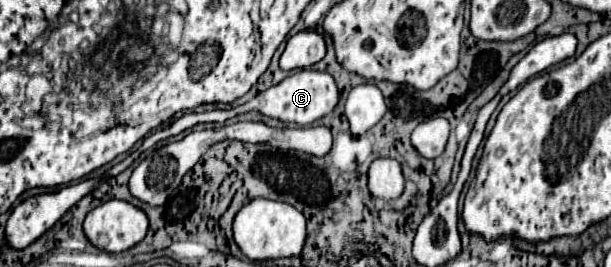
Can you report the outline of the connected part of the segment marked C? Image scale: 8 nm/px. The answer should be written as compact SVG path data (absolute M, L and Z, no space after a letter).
M302 69L290 77L286 77L282 83L258 93L252 101L240 105L240 107L234 107L234 109L228 109L228 111L206 111L206 113L186 113L182 115L180 119L176 119L170 127L166 129L160 129L156 133L148 135L142 142L139 149L133 151L128 155L126 159L122 162L117 163L112 168L110 168L105 175L108 177L116 177L124 169L127 169L135 160L137 160L140 155L146 150L154 146L154 143L162 141L162 139L168 139L168 137L176 137L180 135L182 131L188 131L192 129L194 125L198 123L224 123L236 115L242 115L242 113L248 113L248 111L260 111L262 115L268 115L272 119L278 119L282 123L296 123L296 125L312 125L314 121L322 119L324 115L328 115L338 103L338 87L332 79L332 75L328 73L322 73L322 71L314 71L314 69Z

